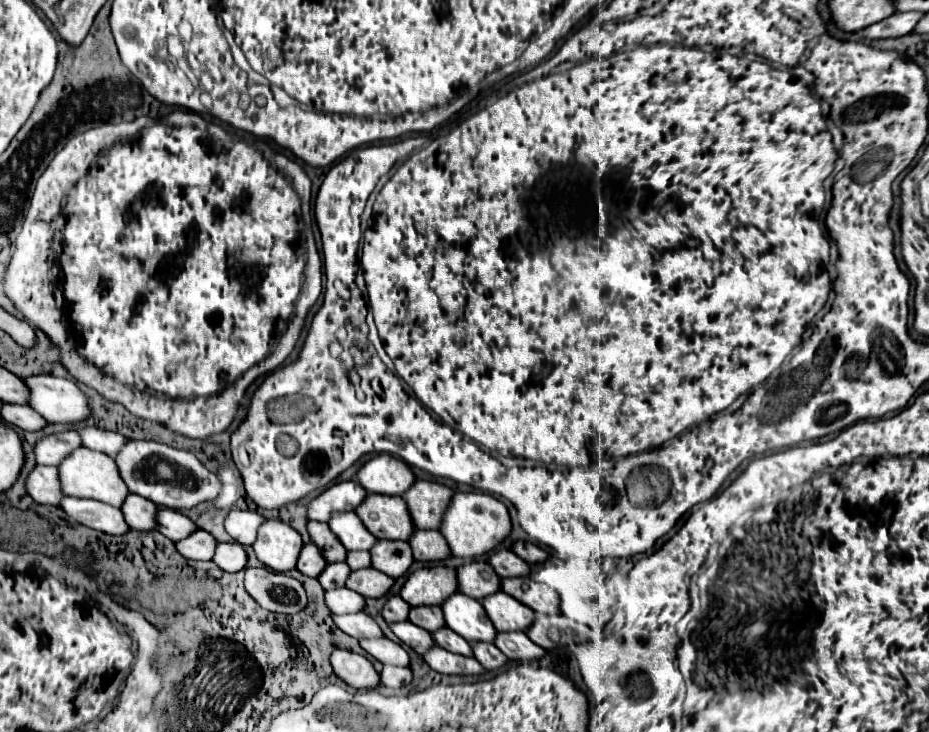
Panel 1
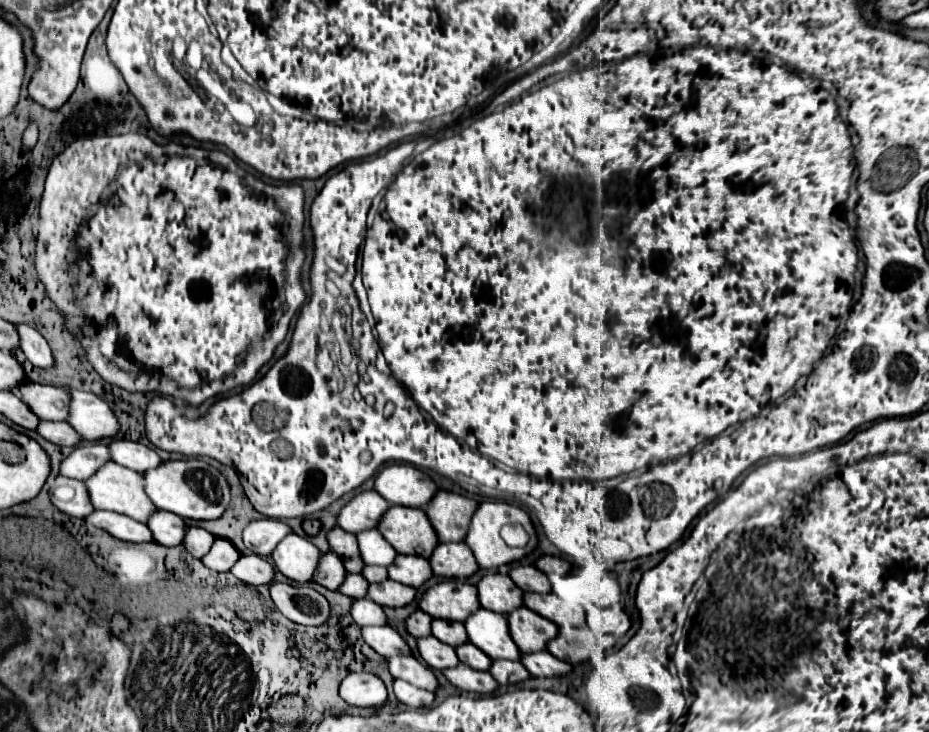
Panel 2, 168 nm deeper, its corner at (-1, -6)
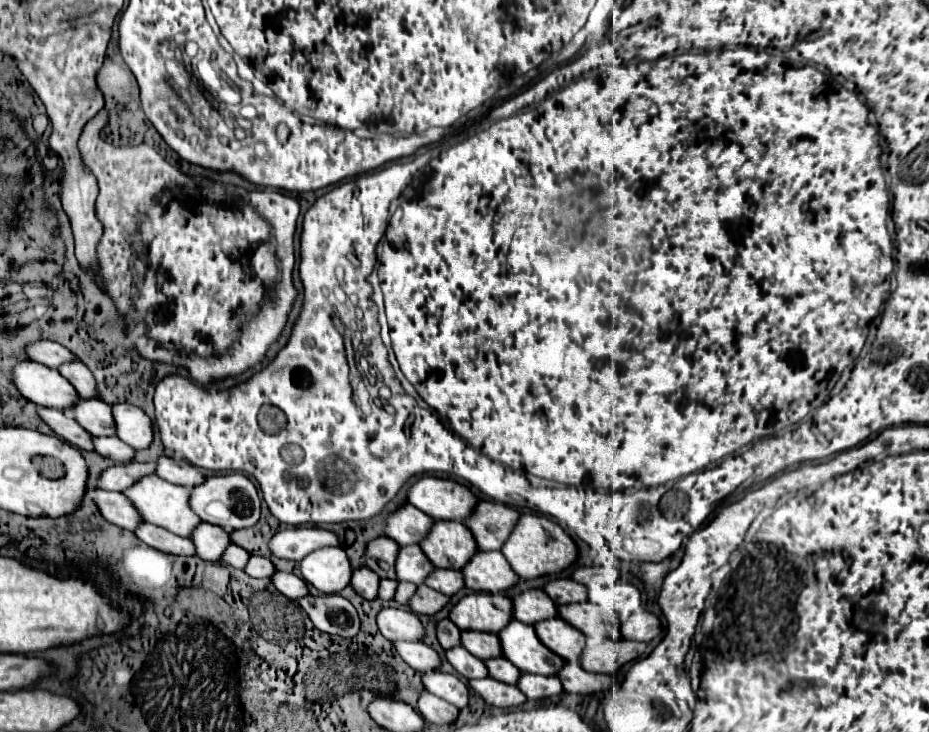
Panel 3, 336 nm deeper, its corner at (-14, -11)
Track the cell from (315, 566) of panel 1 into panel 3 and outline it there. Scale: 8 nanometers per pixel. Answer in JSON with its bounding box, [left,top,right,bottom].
[351,567,379,599]

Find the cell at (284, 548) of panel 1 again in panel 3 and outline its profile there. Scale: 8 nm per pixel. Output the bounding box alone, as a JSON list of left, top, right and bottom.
[301,547,351,593]

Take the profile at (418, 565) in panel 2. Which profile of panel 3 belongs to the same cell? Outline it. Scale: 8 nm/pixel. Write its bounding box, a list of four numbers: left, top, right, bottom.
[425,569,463,597]

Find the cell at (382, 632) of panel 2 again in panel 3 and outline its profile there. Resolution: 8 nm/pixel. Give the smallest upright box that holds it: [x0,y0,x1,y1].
[393,641,441,671]

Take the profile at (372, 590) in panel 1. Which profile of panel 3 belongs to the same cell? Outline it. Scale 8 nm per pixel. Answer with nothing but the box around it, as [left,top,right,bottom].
[407,585,449,615]

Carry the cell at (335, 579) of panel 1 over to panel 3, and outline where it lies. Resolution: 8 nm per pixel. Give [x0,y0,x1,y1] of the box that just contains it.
[379,579,397,601]

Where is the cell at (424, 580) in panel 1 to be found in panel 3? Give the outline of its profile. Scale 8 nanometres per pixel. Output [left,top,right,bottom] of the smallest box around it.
[449,593,513,633]

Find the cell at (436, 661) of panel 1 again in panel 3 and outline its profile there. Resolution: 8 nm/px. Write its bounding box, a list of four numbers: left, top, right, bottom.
[469,677,527,707]

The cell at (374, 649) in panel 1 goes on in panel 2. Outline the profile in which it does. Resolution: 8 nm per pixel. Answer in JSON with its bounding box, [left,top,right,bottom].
[388,656,438,692]

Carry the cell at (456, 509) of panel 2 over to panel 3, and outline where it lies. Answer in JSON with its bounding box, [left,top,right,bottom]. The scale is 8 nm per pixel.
[465,501,519,551]

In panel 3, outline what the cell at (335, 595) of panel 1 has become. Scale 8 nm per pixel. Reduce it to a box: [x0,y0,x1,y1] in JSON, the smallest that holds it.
[377,609,423,641]

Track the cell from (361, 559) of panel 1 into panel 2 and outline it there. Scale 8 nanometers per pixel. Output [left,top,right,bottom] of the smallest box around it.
[362,566,388,582]

